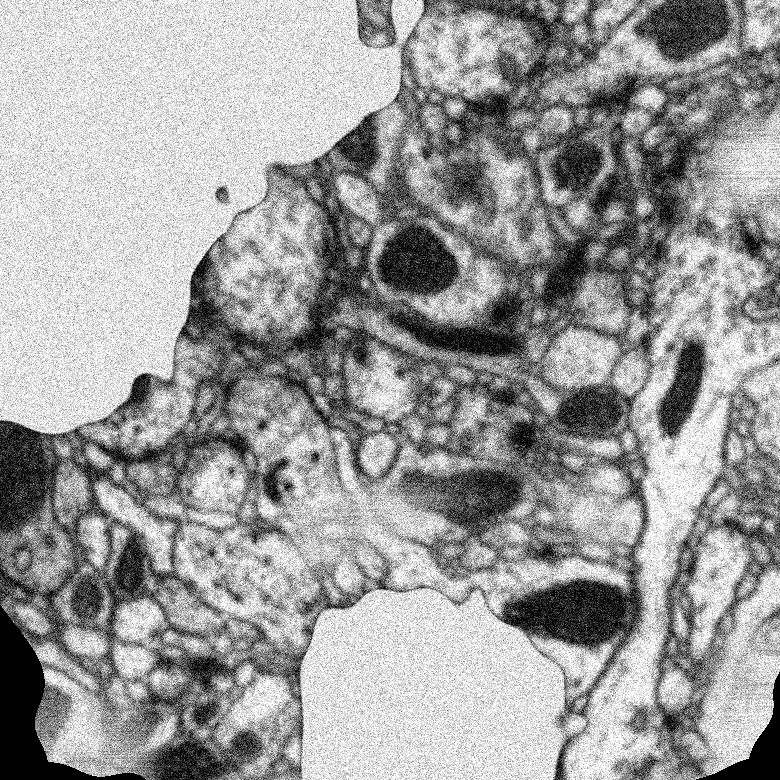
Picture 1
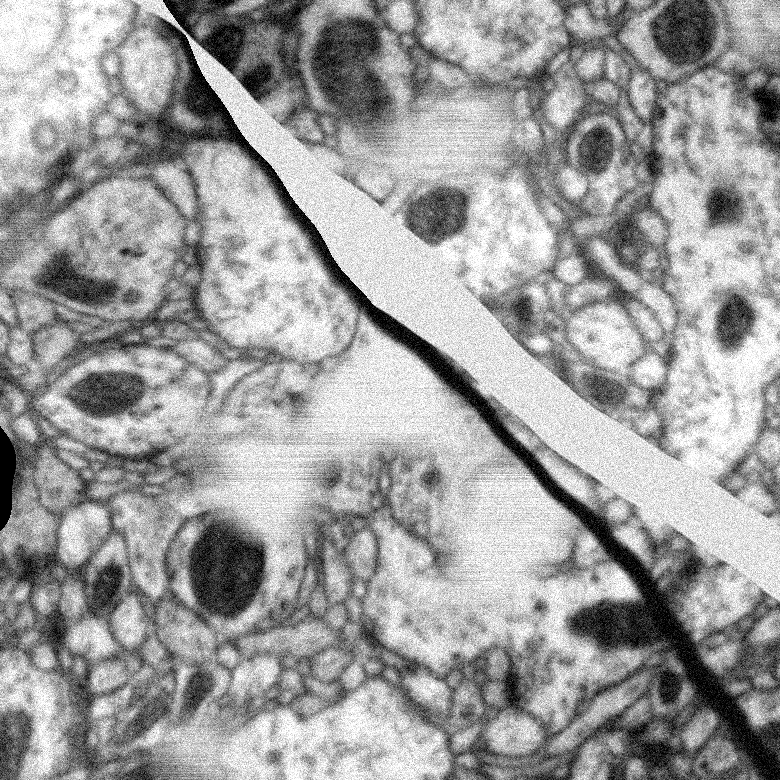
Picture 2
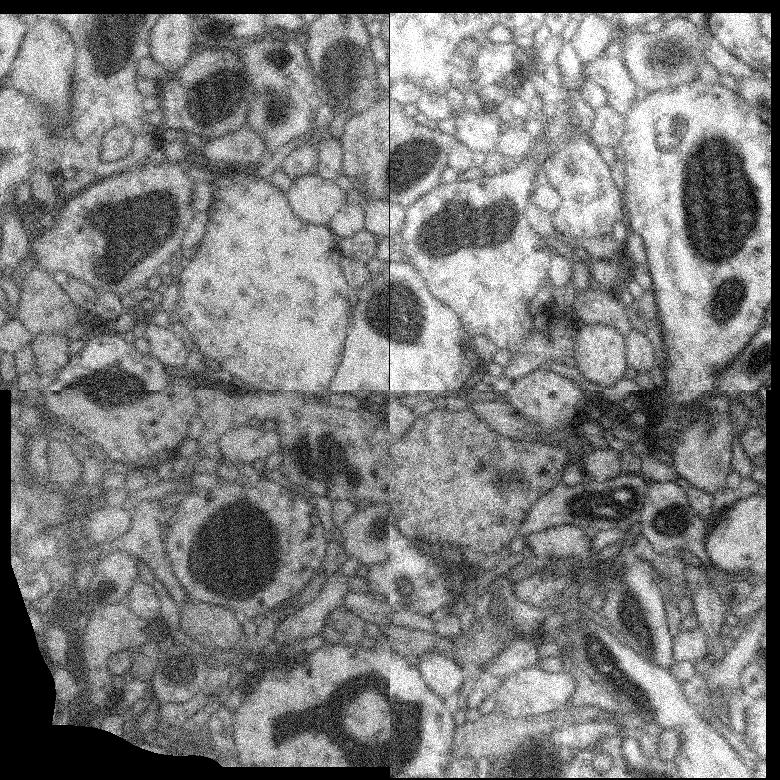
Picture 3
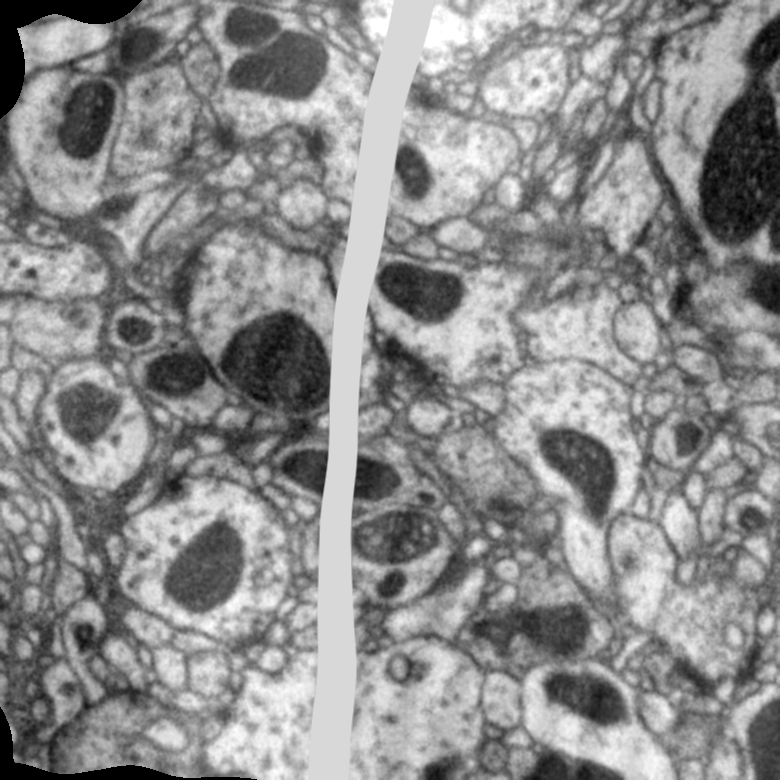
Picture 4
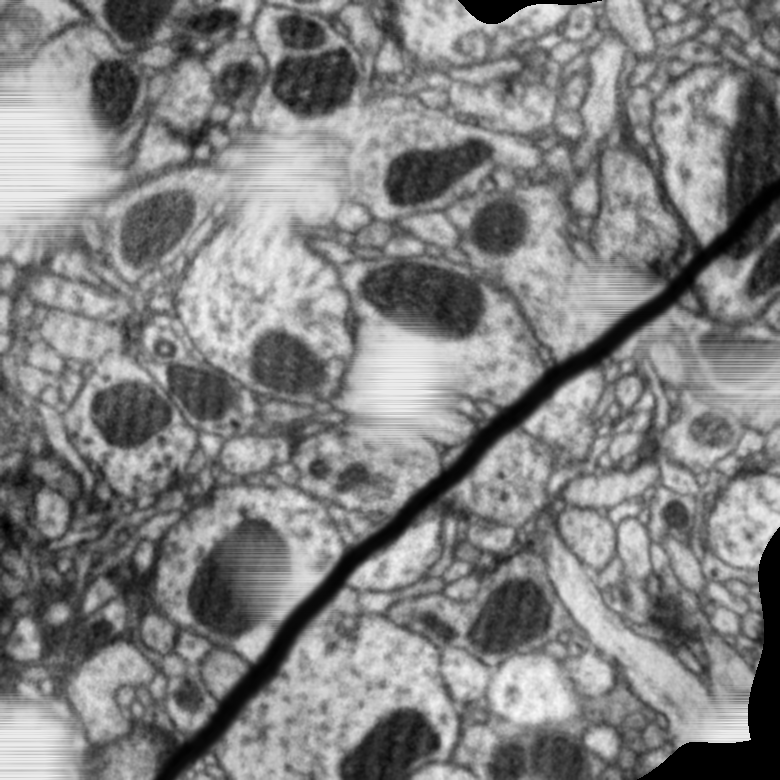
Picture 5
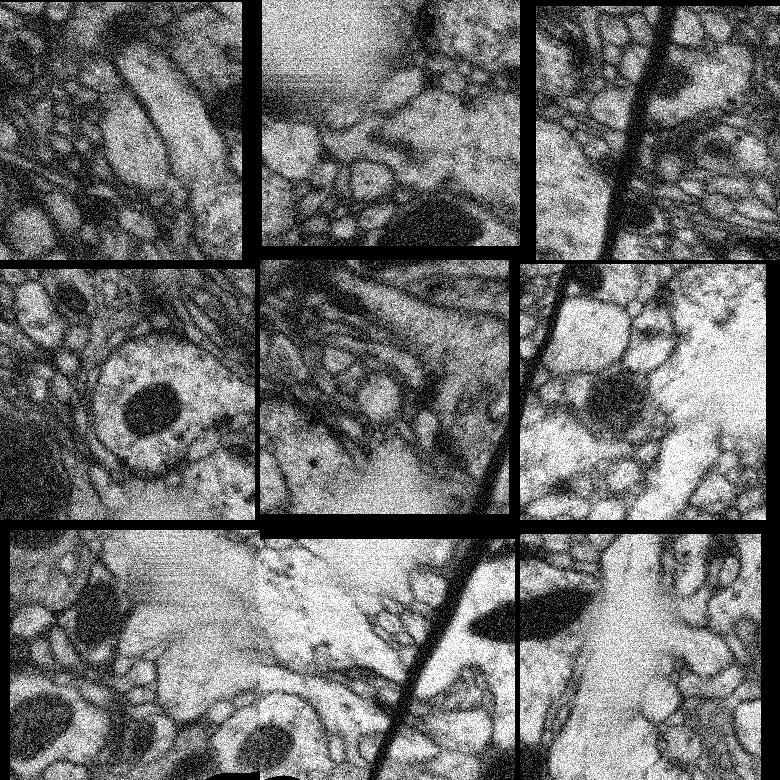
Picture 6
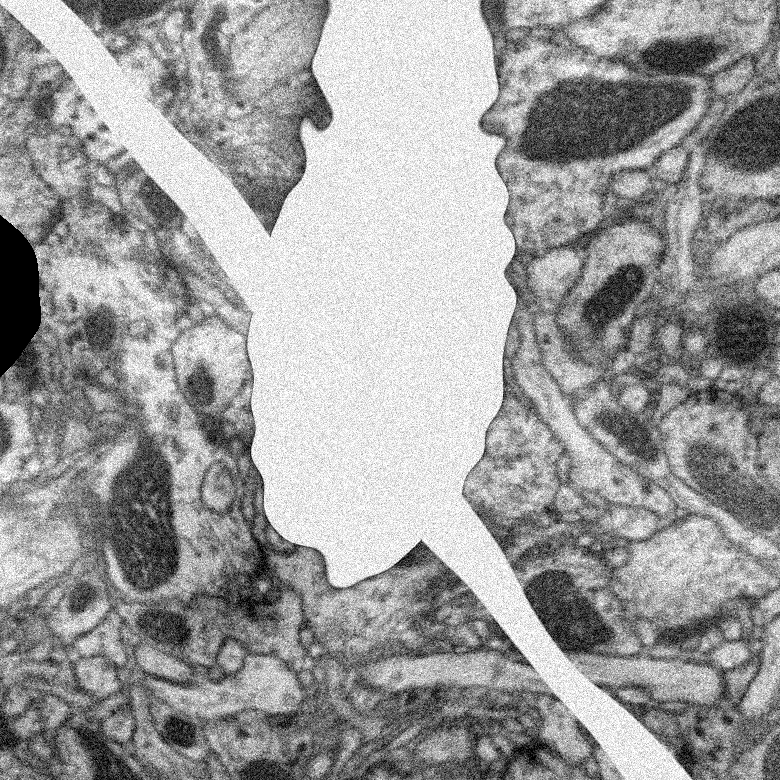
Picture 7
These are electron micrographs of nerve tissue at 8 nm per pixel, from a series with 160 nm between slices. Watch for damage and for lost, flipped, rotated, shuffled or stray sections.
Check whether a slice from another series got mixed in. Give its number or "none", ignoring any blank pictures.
7

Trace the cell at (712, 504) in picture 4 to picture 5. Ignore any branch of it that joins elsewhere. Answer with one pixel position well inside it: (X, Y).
(686, 569)

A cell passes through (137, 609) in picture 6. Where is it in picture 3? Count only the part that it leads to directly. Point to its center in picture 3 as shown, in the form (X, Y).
(144, 599)

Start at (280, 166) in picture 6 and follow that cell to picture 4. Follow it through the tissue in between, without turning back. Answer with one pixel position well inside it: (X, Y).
(305, 203)

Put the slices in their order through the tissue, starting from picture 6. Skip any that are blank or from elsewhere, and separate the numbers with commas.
6, 1, 2, 3, 5, 4

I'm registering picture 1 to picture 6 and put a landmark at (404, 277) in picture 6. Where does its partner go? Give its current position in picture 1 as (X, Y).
(403, 303)

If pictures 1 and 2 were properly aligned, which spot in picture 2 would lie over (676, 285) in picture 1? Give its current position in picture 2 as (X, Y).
(699, 294)

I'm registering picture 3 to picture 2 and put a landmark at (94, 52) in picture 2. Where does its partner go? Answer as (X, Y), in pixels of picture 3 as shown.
(116, 53)

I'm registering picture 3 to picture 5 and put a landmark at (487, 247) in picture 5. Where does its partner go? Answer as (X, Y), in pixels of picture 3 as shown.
(449, 240)

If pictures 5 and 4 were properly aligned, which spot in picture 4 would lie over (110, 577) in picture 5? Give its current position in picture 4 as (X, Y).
(73, 565)

